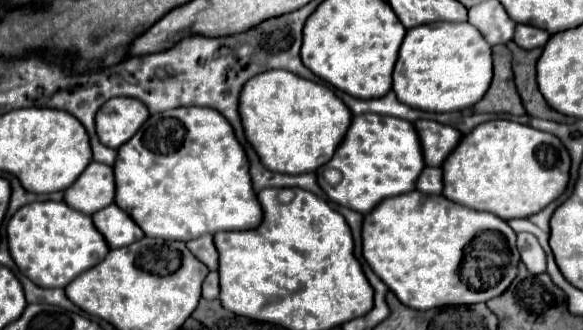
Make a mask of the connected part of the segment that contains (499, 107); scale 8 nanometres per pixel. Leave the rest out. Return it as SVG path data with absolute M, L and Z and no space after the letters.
M505 45L493 47L493 67L495 77L485 93L485 97L473 107L475 113L511 113L525 115L525 107L515 89L511 71L511 51Z

